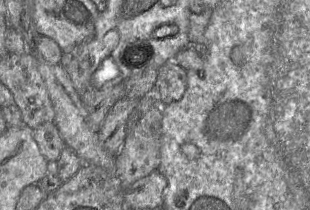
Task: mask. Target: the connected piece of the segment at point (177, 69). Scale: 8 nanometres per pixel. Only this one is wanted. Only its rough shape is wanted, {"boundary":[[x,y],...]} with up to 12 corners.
{"boundary":[[178,63],[158,68],[155,86],[164,105],[181,99],[187,74]]}

